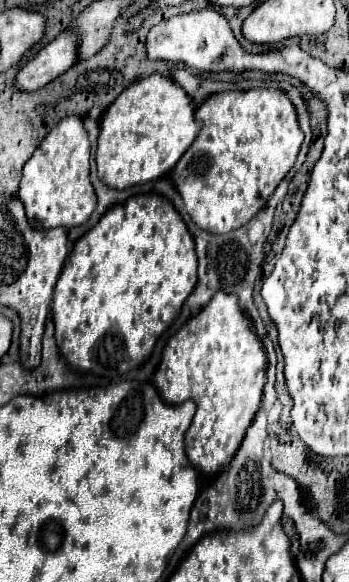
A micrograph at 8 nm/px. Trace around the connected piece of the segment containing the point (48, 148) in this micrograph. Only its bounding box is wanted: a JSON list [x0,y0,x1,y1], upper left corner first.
[17,116,97,230]

